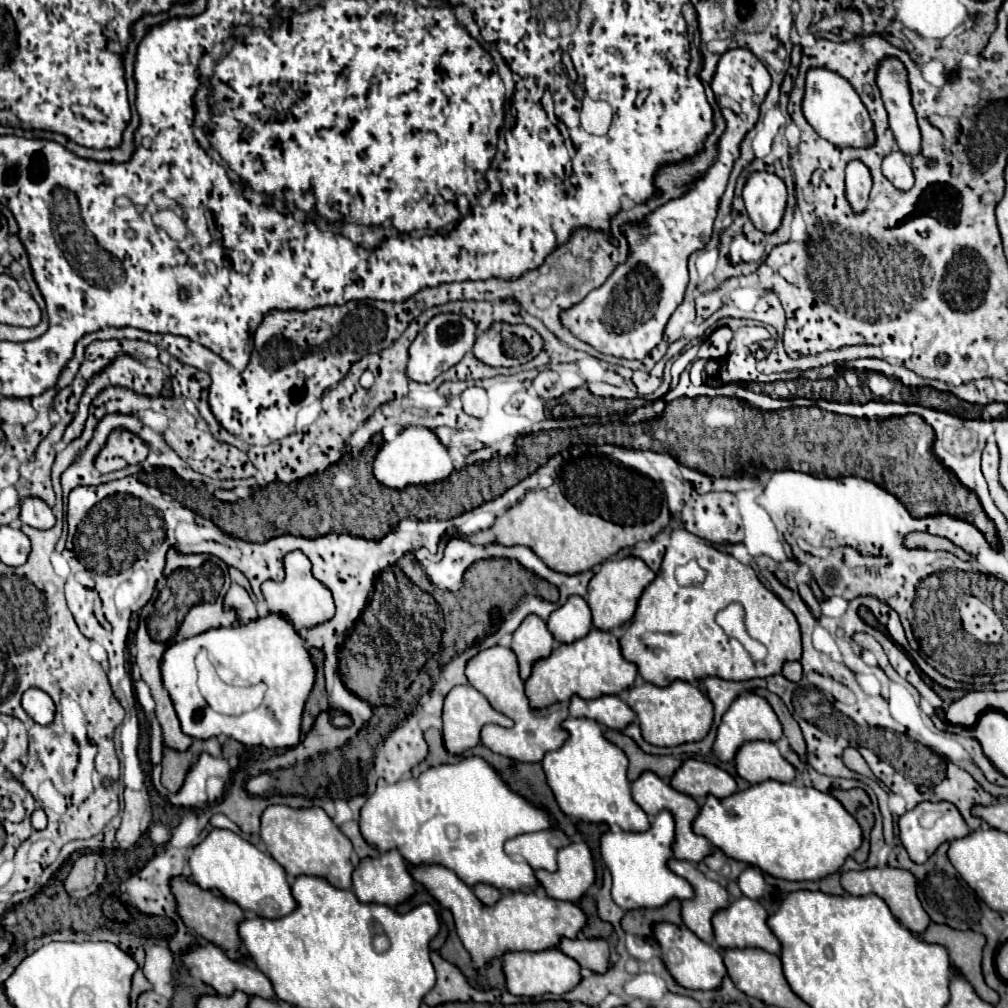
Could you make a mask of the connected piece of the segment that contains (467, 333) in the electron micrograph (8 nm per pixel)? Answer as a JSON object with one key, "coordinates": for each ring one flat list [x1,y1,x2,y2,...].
{"coordinates":[[450,312,450,314,434,316,410,346,408,376,416,382,432,382,444,370,458,364,462,356,472,350,474,342,476,342,476,324,470,318,466,318,464,314]]}

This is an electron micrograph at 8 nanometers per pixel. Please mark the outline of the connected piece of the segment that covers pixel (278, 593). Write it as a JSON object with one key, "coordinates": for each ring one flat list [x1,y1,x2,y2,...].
{"coordinates":[[294,550,294,552,288,552,284,556,284,572,286,572,286,576,284,576,282,582,266,580,262,584,262,594,268,602,270,612,286,614,296,630,316,626,316,624,326,622,328,618,332,618,332,614,334,614,332,592,320,580,314,578,312,562,308,560,308,556,302,550]]}

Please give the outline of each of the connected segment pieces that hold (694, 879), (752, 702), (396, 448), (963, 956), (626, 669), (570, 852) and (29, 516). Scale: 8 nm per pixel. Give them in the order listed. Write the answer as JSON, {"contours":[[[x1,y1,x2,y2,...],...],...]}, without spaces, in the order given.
{"contours":[[[670,860,668,868,690,882,694,888,694,898,682,900,682,922,704,942,712,942,712,924,710,918,716,910,726,908,730,904,726,888,722,888,718,882,706,878,694,864,684,860]],[[748,692,748,694,740,694,740,698,736,698,736,702,732,702,732,706,722,716,722,722,718,726,718,736,714,740,712,752,714,752,714,756,718,760,730,762,732,754,736,754,736,750,744,742,756,740,756,738,768,738,768,740,776,742,780,736,782,736,782,724,778,720,778,716,774,714,772,706,766,702,766,698,758,696,756,692]],[[404,426,404,432,398,434,398,438,394,438,392,442,384,442,376,454,374,460,374,476,378,478,378,482,382,482,388,488,404,488,408,484,432,484,432,482,442,482,444,478,448,478,448,474,454,470,452,460,448,450,444,448,444,444,440,442,440,438,436,436,434,430,424,428,424,426]],[[930,924,928,930,922,936,930,944,940,944,948,950,948,956,954,964,954,968,972,984,976,994,996,1006,998,994,986,986,982,976,982,948,986,944,986,938,982,934,976,934,972,930,952,930,944,924]],[[592,628,584,638,572,644,560,644,550,652,550,656,536,660,524,688,532,706,540,708,554,702,568,702,572,694,578,694,584,700,618,694,634,684,636,674,636,666,624,660,618,638,606,630]],[[572,842,558,852,556,872,536,870,534,876,550,898,566,902,578,902,596,878,592,856,584,842]],[[28,496,22,500,20,520,24,524,28,524,32,528,40,528,40,530,48,530,54,526,52,508,42,498,34,498,34,496]]]}

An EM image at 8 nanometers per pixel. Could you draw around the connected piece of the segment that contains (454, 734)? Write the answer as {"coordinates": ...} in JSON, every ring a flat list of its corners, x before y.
{"coordinates":[[466,684,466,686,454,686,448,692,448,696,444,700,442,722,444,722,442,738,444,738,448,754,452,754,452,756,458,756,458,754,474,748,480,742,480,730,482,730,482,726,486,726,486,724,500,724,500,726,510,728,514,724,508,716,496,712,490,706,490,702,474,686,470,686,470,684]]}

